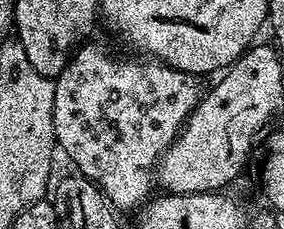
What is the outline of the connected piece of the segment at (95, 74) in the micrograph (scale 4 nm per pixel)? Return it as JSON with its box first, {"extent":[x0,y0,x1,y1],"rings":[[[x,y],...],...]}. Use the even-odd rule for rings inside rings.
{"extent":[53,45,203,211],"rings":[[[89,45],[86,49],[84,47],[78,48],[70,56],[68,65],[55,79],[53,122],[55,123],[55,135],[57,136],[57,145],[60,152],[62,149],[77,164],[76,172],[82,177],[89,178],[94,185],[98,186],[101,192],[105,194],[105,200],[117,211],[122,211],[121,209],[134,209],[134,211],[137,211],[150,200],[149,181],[151,185],[151,170],[161,160],[161,154],[169,148],[169,144],[177,138],[177,134],[185,126],[185,121],[191,115],[191,111],[203,96],[203,88],[201,89],[200,83],[197,82],[200,80],[194,74],[172,69],[169,65],[162,65],[153,59],[137,60],[141,61],[116,61],[113,57],[105,57],[103,50]]]}

